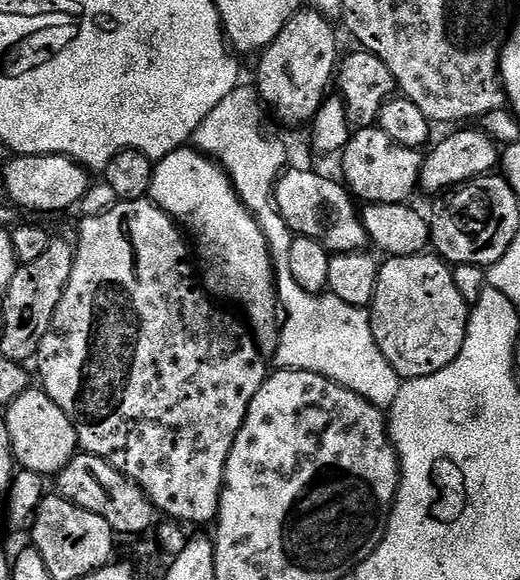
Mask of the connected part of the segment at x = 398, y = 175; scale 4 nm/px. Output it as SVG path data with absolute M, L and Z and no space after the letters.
M355 129L340 154L341 180L359 202L366 205L400 205L409 202L422 179L423 154L396 143L382 129Z

